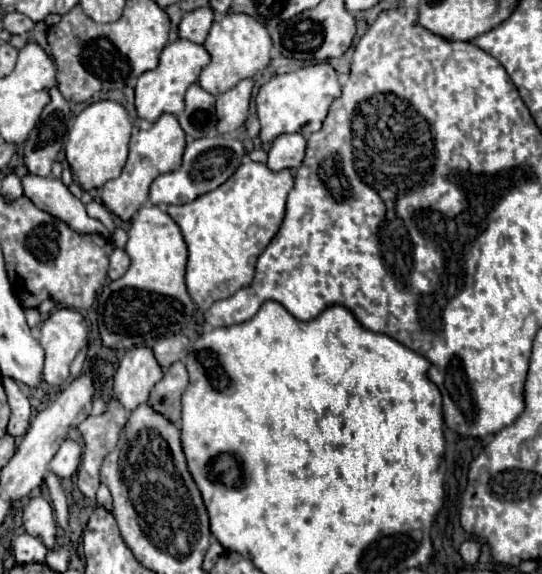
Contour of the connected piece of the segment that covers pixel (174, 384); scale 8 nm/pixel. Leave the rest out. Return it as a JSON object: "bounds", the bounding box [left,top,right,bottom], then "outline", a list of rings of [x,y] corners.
{"bounds":[150,363,188,423],"outline":[[[174,363],[162,377],[158,385],[154,385],[150,393],[150,403],[152,407],[166,415],[172,423],[180,423],[180,409],[182,409],[182,393],[186,391],[188,385],[188,373],[184,363]]]}

